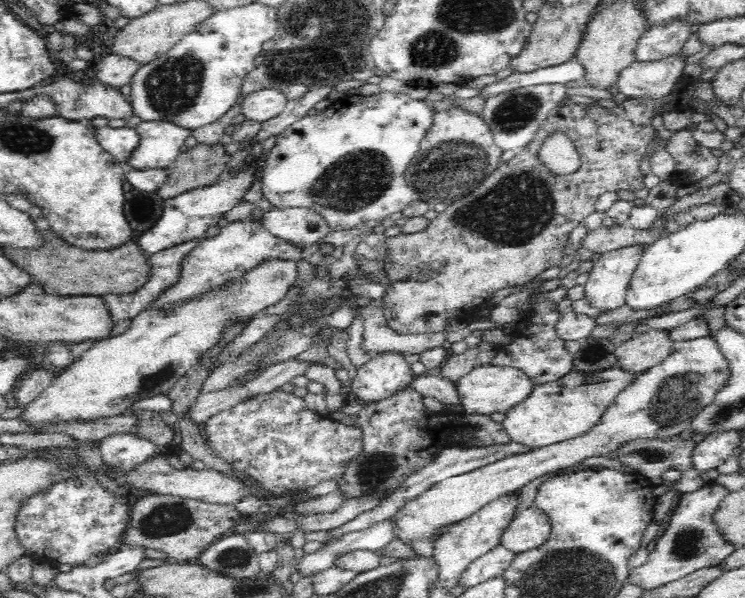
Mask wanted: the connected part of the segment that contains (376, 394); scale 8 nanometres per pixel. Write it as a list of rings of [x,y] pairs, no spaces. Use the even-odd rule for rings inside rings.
[[[388,352],[377,354],[370,360],[366,360],[364,364],[360,364],[357,367],[356,378],[352,378],[352,382],[348,382],[348,384],[351,387],[353,396],[362,398],[368,403],[373,403],[400,393],[415,378],[414,370],[412,370],[410,362],[406,360],[405,354],[402,352]]]

